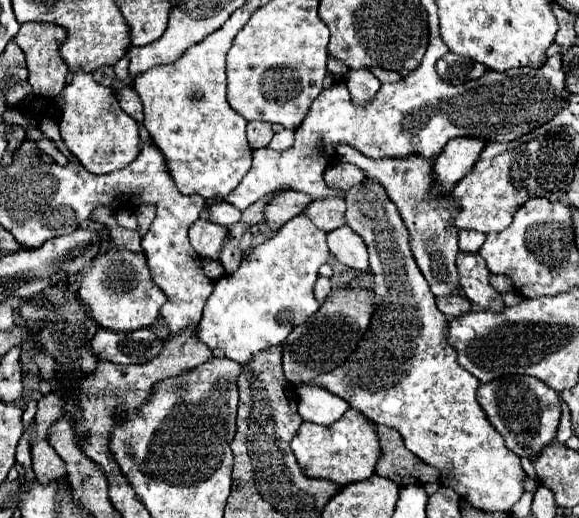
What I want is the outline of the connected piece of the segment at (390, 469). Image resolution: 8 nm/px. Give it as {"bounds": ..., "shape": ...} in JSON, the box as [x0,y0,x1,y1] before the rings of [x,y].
{"bounds":[375,425,439,487],"shape":[[[375,425],[375,431],[379,435],[379,445],[381,445],[381,457],[375,467],[375,473],[379,477],[387,477],[401,487],[411,483],[425,485],[439,481],[439,471],[423,463],[411,451],[407,451],[401,435],[395,429],[385,425]]]}

